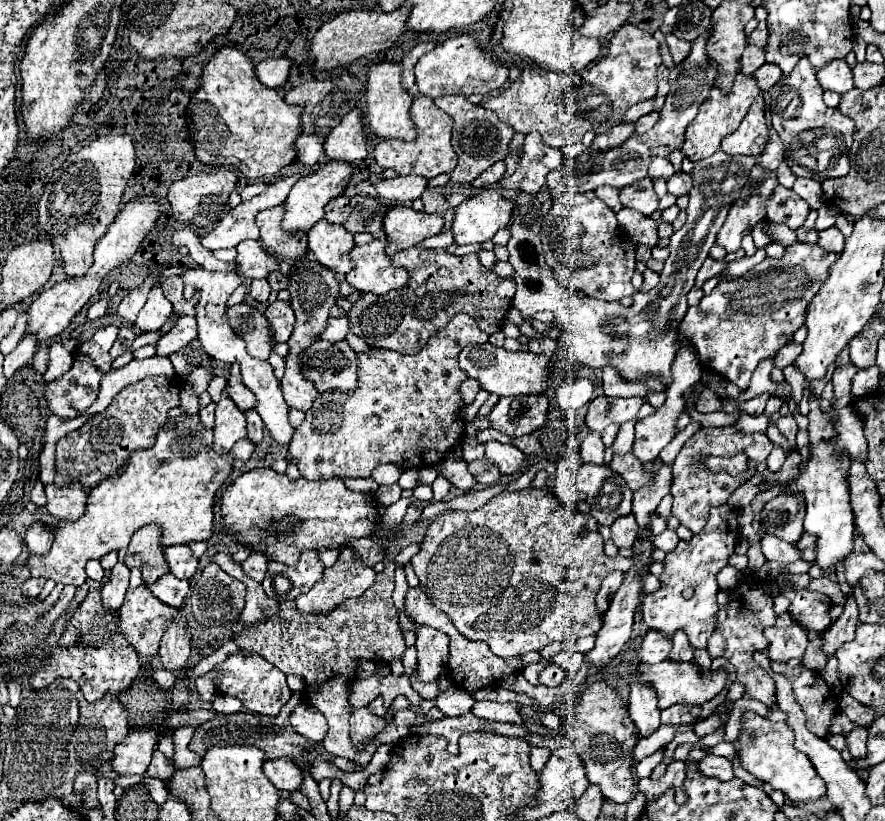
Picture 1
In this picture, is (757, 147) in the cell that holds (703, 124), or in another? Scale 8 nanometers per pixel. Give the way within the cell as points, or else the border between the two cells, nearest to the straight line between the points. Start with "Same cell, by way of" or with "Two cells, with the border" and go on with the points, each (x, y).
Two cells, with the border (720, 149), (723, 138), (731, 135), (731, 132), (734, 132), (739, 127), (741, 120), (747, 115), (751, 104), (761, 94)

